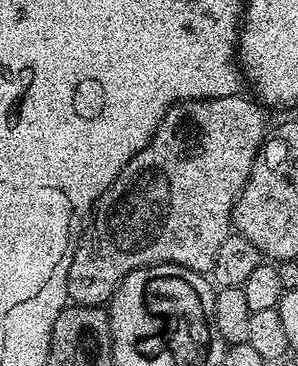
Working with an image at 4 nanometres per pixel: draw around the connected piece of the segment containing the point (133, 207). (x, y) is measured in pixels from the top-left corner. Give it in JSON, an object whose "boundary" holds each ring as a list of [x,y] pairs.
{"boundary":[[[244,95],[224,96],[223,98],[207,98],[206,100],[180,100],[177,104],[172,104],[167,110],[167,114],[159,122],[155,130],[153,140],[115,178],[115,182],[93,205],[91,215],[84,225],[83,231],[79,236],[79,243],[73,249],[71,258],[71,270],[67,270],[67,290],[69,298],[73,304],[92,304],[94,306],[108,305],[113,298],[113,293],[127,278],[129,272],[134,272],[140,268],[146,268],[152,264],[178,264],[192,272],[209,274],[213,271],[215,254],[219,254],[219,246],[231,235],[231,225],[233,223],[233,207],[239,198],[241,191],[245,189],[247,178],[251,174],[251,166],[257,157],[257,151],[261,149],[261,143],[265,141],[267,127],[265,128],[266,109],[254,99],[244,100]]]}

